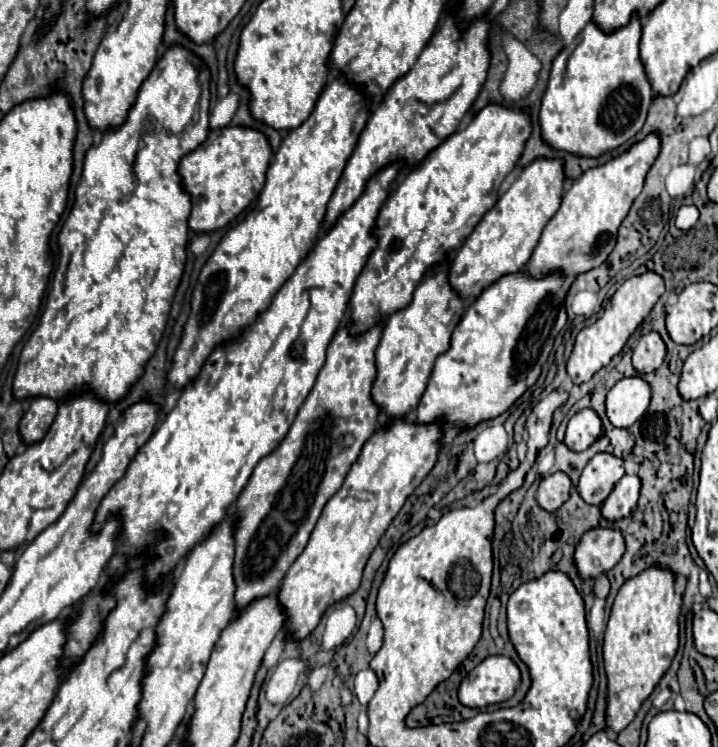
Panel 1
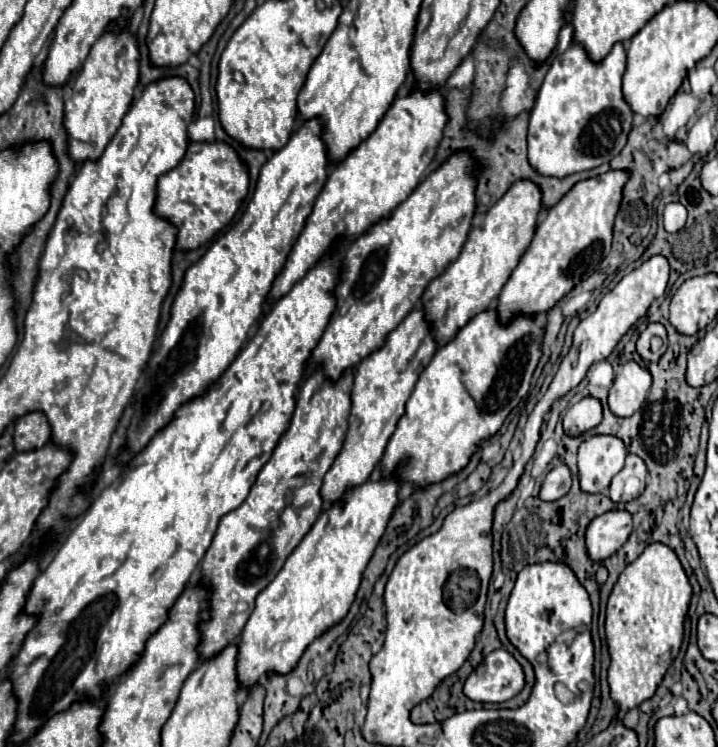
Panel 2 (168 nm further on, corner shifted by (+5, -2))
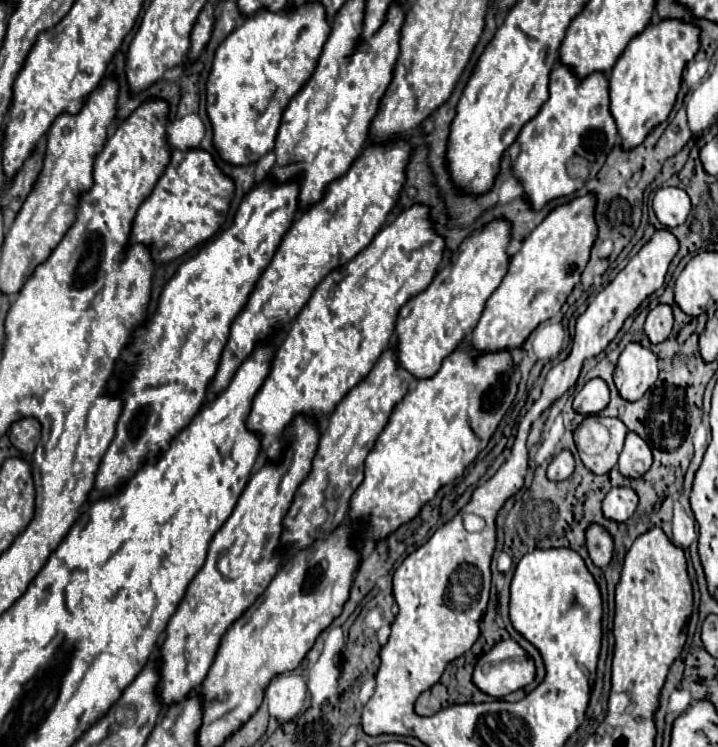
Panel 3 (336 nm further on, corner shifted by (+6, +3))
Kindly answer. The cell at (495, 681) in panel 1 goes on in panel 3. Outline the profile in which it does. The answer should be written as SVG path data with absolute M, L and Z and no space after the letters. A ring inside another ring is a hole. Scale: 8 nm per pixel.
M506 639L478 659L472 683L486 695L504 697L532 683L534 675L532 657L516 641Z

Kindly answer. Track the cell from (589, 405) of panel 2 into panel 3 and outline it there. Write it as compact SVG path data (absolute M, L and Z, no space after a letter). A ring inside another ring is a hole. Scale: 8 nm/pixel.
M590 379L574 397L574 409L580 415L598 415L610 401L608 385L602 379Z

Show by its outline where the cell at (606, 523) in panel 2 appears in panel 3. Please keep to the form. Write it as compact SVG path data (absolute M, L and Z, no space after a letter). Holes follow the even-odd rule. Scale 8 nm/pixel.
M616 487L602 501L602 513L610 521L624 523L624 521L628 521L628 517L632 517L636 505L638 505L638 497L632 489Z

